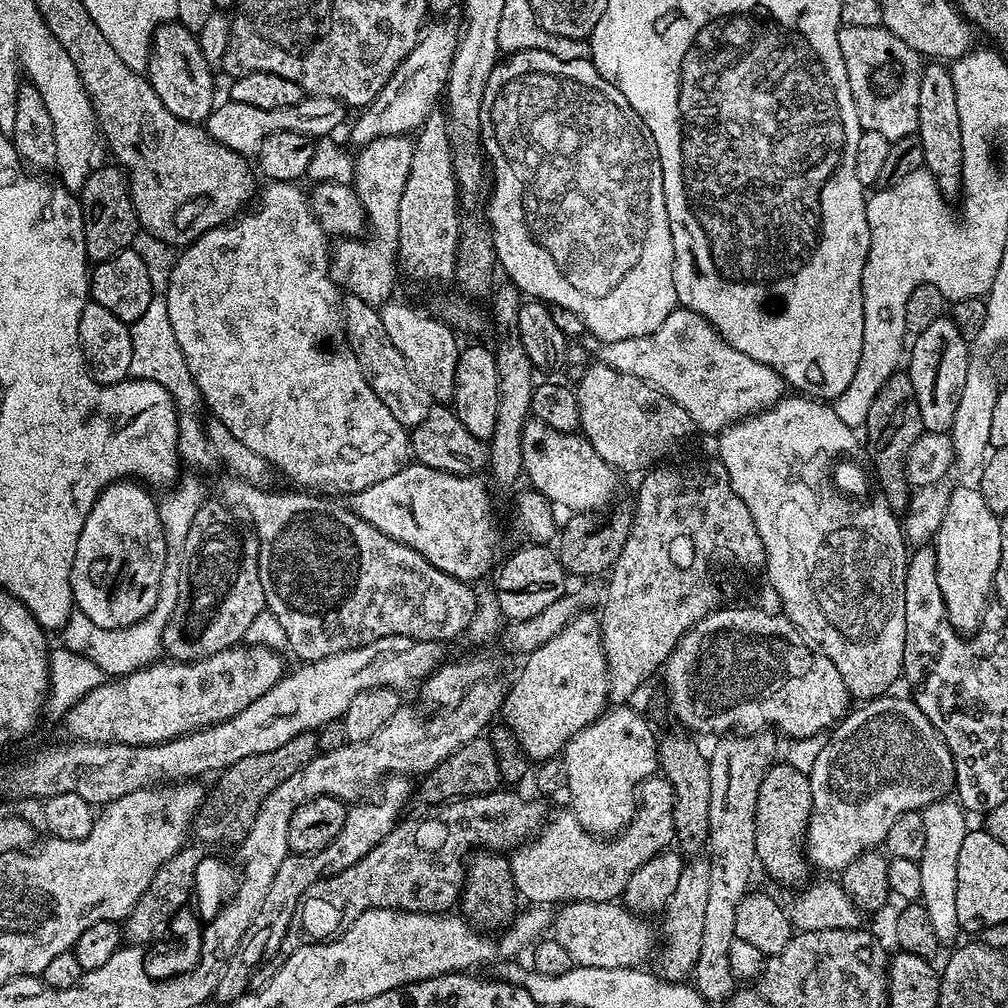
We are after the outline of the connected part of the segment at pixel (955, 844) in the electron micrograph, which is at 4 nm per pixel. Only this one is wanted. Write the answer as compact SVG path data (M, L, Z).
M955 799L935 800L930 806L922 809L922 823L926 829L926 847L922 858L918 861L921 868L921 892L919 903L924 905L930 914L930 923L934 926L934 934L938 934L941 945L961 935L958 922L958 853L962 850L962 838L970 830L969 817Z

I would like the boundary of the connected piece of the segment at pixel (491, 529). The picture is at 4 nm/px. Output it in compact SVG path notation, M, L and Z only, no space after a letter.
M409 462L405 464L402 470L398 470L398 474L390 474L390 478L382 478L382 482L378 482L374 486L370 486L366 490L355 493L351 497L350 507L352 511L359 514L363 520L370 522L370 526L374 526L378 530L382 530L382 534L386 534L390 538L394 538L398 542L402 542L406 546L413 548L418 554L422 554L422 558L426 558L433 564L438 570L442 570L446 574L450 574L454 578L465 582L476 582L479 576L484 576L493 571L494 563L492 559L496 556L496 528L492 525L492 500L488 497L490 495L490 488L483 480L480 481L479 475L474 476L459 476L458 474L450 474L449 472L443 472L442 470L434 470L430 466L421 464L419 462Z

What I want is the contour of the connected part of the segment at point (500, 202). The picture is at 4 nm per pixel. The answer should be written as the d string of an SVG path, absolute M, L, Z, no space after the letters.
M538 49L526 52L514 52L505 55L497 63L495 70L486 82L486 94L482 98L480 111L480 143L487 163L492 163L492 180L496 185L492 188L492 201L488 204L488 218L492 234L492 244L497 253L504 256L520 256L527 250L536 256L540 248L552 259L556 268L523 268L516 264L509 270L507 279L520 289L525 297L535 298L549 306L565 308L582 318L585 329L600 339L600 342L622 342L622 338L642 338L662 322L678 306L674 290L674 238L670 238L670 218L666 210L666 198L662 190L662 166L658 158L658 150L654 146L654 138L642 122L638 110L626 102L626 94L618 90L592 65L591 59L563 60L554 58L554 54Z

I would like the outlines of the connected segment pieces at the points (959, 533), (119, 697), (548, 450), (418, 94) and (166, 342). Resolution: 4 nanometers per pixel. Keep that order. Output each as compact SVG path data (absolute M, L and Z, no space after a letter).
M953 487L949 491L946 514L942 514L942 522L934 537L936 573L938 574L938 590L942 590L948 620L961 634L972 634L979 629L984 618L984 609L993 595L996 571L1000 565L1000 555L1002 554L1000 521L1001 517L992 512L990 506L986 506L986 498L982 498L979 487Z
M244 647L227 648L205 660L157 662L131 672L129 676L109 679L69 710L66 717L68 732L72 735L69 737L73 741L86 744L163 744L166 740L234 718L234 714L246 710L246 706L254 702L254 698L262 698L262 694L266 694L266 690L273 688L286 674L284 660L278 653L271 652L268 648Z
M529 419L521 434L521 450L523 462L523 475L528 478L535 491L541 492L544 499L557 509L568 508L569 513L573 512L599 512L607 509L613 503L616 496L616 479L618 473L611 468L602 458L598 458L598 450L590 446L583 435L573 432L559 432L556 429L548 428L541 421Z
M452 20L444 23L438 22L432 26L430 24L425 29L414 50L399 64L398 70L387 80L386 86L375 96L368 107L357 115L359 118L350 130L350 138L356 144L355 147L364 147L365 144L369 144L372 140L377 140L380 137L409 135L424 124L425 118L437 109L436 100L438 96L441 97L445 93L450 66L459 44L459 33L459 23Z
M153 295L150 306L130 326L132 334L132 353L130 354L129 377L134 380L158 382L171 396L180 396L180 407L184 412L192 412L194 407L201 407L202 397L196 379L186 366L186 358L182 354L182 346L178 346L178 338L174 338L174 326L170 326L170 310L168 301L163 295Z

